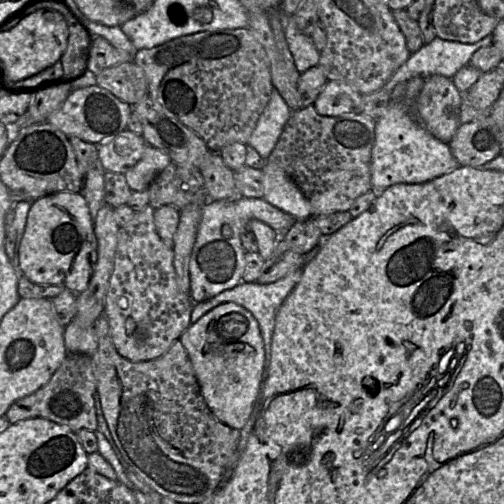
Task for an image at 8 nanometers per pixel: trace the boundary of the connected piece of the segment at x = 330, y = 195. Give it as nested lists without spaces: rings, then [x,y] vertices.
[[[313,105],[300,108],[292,111],[277,144],[266,160],[283,169],[303,192],[310,203],[312,218],[349,211],[359,196],[372,190],[370,164],[376,120],[363,113],[344,114],[338,117],[322,116]]]

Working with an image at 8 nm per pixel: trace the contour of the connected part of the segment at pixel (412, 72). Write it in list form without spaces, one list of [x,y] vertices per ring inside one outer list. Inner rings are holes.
[[[492,35],[473,43],[443,40],[435,37],[432,42],[424,44],[417,52],[410,54],[387,83],[382,88],[392,92],[398,83],[420,76],[428,78],[432,75],[442,75],[453,78],[454,75],[470,62],[473,54],[480,48],[492,44]]]

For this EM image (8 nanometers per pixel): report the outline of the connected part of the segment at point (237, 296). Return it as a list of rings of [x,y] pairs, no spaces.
[[[316,245],[310,252],[304,255],[303,264],[298,269],[290,272],[285,277],[273,283],[259,284],[257,282],[246,283],[242,281],[234,288],[225,290],[207,301],[195,303],[193,305],[193,309],[191,312],[190,322],[191,323],[197,322],[197,320],[200,319],[203,315],[205,315],[210,310],[223,303],[233,302],[246,308],[249,312],[251,312],[251,314],[257,320],[260,327],[261,335],[263,338],[264,351],[265,351],[264,368],[266,375],[266,372],[270,365],[272,336],[275,328],[277,312],[282,303],[284,302],[284,300],[287,298],[287,296],[291,293],[293,288],[300,281],[302,276],[301,272],[307,261],[312,260],[315,257],[315,255],[319,252],[319,250],[320,246]]]

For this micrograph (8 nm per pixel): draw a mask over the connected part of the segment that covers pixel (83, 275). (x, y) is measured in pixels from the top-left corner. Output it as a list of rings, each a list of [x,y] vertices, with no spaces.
[[[57,192],[31,202],[17,252],[21,272],[30,282],[61,286],[74,294],[83,292],[92,274],[95,249],[93,220],[81,192]]]

